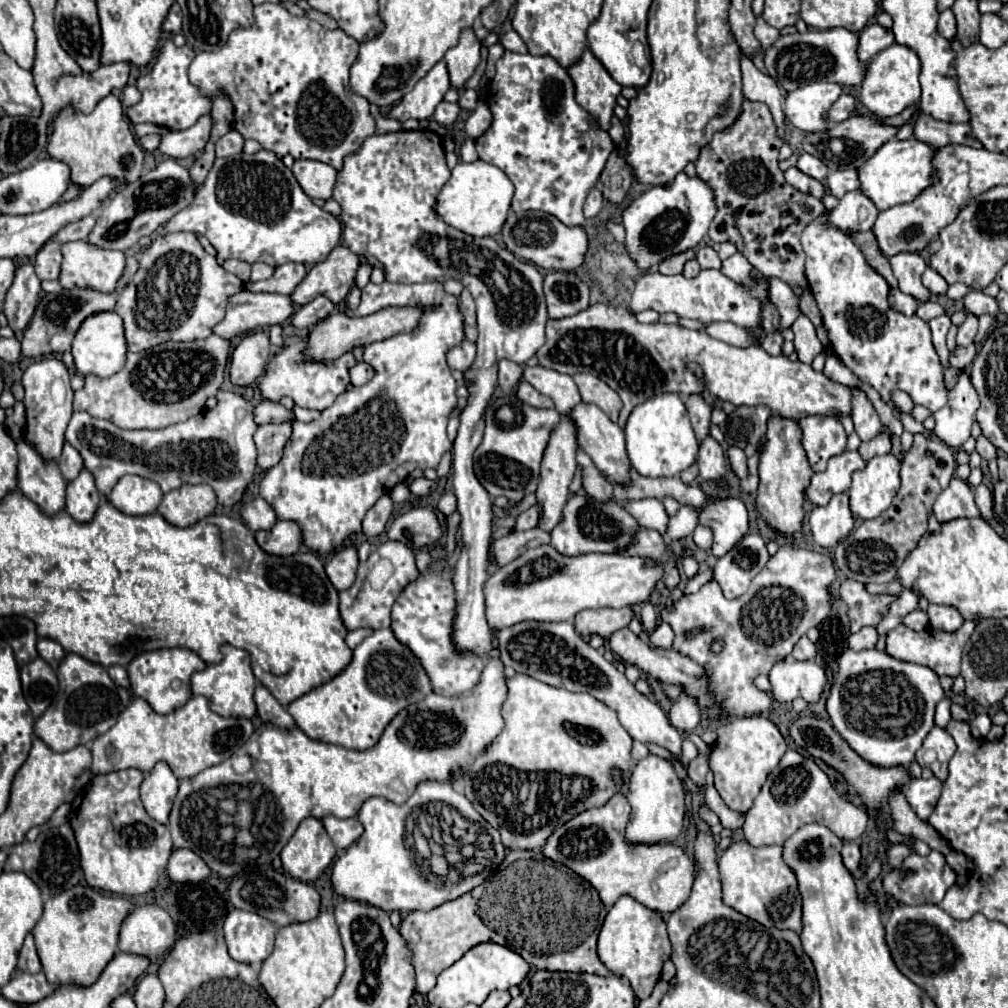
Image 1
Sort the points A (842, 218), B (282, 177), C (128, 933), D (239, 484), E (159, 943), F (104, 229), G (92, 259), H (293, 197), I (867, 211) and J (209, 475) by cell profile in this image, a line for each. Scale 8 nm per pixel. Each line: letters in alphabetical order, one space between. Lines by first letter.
A I
B H
C E
D J
F
G

